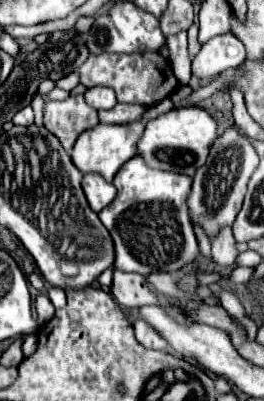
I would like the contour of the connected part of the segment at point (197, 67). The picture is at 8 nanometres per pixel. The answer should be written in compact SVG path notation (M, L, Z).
M230 33L212 37L202 45L198 55L192 59L192 77L214 79L222 71L240 65L246 59L242 41Z

